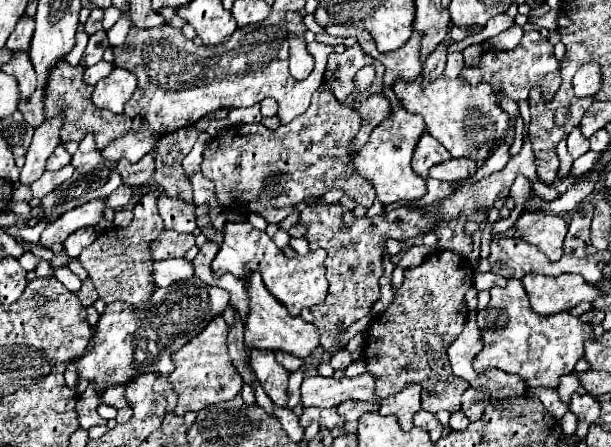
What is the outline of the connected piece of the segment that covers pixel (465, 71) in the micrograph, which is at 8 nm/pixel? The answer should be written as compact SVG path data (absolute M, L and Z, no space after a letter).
M528 30L528 32L524 32L522 44L518 44L518 48L504 50L504 52L484 52L480 56L478 66L464 66L462 68L460 78L468 80L472 86L490 84L496 98L506 96L514 102L528 100L528 92L534 86L540 86L542 98L548 104L554 98L556 90L560 88L560 62L554 58L552 50L554 50L554 46L548 42L548 38L540 36L538 30Z

